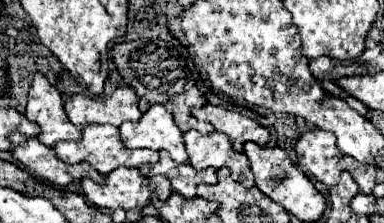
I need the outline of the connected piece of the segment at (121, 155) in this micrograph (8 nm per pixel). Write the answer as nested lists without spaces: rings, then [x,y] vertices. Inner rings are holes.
[[[87,125],[83,131],[81,131],[81,139],[75,143],[75,141],[59,141],[53,151],[57,153],[57,157],[65,163],[81,163],[81,161],[87,161],[95,171],[99,171],[101,175],[107,175],[111,173],[115,167],[119,165],[125,165],[125,167],[139,167],[143,163],[155,163],[159,159],[159,155],[155,151],[149,151],[149,149],[129,149],[121,143],[119,139],[119,133],[117,133],[117,127],[113,125]]]

